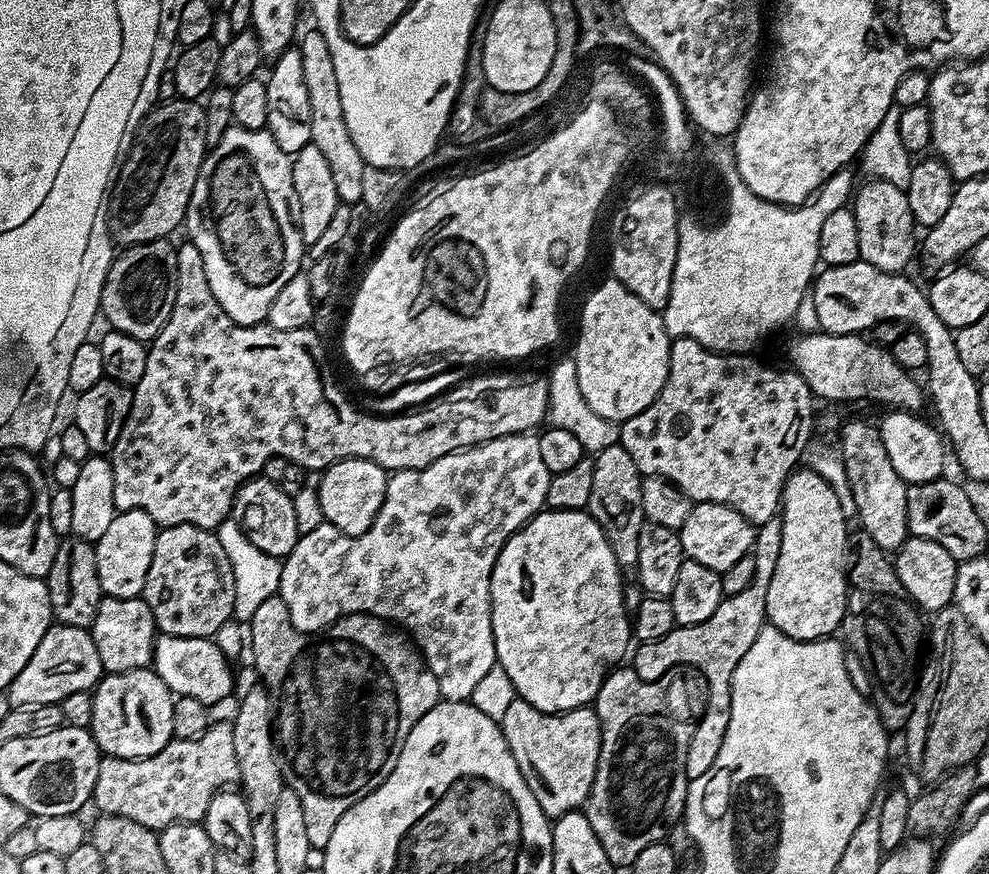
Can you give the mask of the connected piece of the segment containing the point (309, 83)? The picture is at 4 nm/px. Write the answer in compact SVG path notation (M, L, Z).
M309 30L298 40L302 54L302 78L306 78L306 94L310 94L310 134L314 146L322 150L322 155L330 165L330 175L334 177L334 186L338 189L338 198L342 204L354 204L362 198L362 170L364 159L358 154L358 146L354 146L354 138L350 138L350 130L346 130L346 118L342 114L342 98L338 94L338 74L334 74L334 58L330 58L330 46L326 46L326 38L315 30Z

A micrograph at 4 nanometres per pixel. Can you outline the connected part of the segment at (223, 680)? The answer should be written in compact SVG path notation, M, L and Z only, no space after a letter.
M161 633L156 640L152 668L173 695L196 698L209 708L224 701L234 688L231 661L216 642L203 636L170 636Z

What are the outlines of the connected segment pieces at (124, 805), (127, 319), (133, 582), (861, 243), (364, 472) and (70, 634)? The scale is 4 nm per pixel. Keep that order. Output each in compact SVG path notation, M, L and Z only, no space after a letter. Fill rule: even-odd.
M213 723L193 740L172 739L158 754L141 760L123 760L117 756L104 756L98 766L98 782L94 782L92 800L105 816L125 816L142 822L142 826L159 830L171 824L195 824L203 821L210 798L218 791L235 785L240 779L238 758L234 754L234 734L231 723Z
M169 239L129 245L113 259L103 284L101 313L115 332L149 343L159 335L177 298L177 247Z
M136 507L128 512L117 511L114 522L110 522L106 534L94 541L96 561L98 562L98 582L104 596L114 598L134 598L144 591L146 574L154 558L154 542L158 531L158 522L152 513L143 512Z
M868 178L863 182L865 184L861 188L859 185L855 189L854 199L850 204L854 218L856 219L856 225L858 226L858 250L860 251L860 259L865 260L870 266L874 266L883 272L903 273L905 271L904 267L912 260L912 251L915 248L917 251L918 248L918 225L912 218L908 193L905 189L894 186L885 180Z
M346 458L336 460L330 467L319 473L320 480L316 484L318 500L322 502L322 514L325 521L333 528L342 530L347 536L366 534L378 518L378 510L382 510L382 502L386 498L386 486L389 473L373 460L362 458Z
M53 623L46 630L42 642L38 642L38 650L30 654L30 662L22 666L22 670L6 691L14 708L59 704L61 700L70 698L70 694L95 689L103 675L105 670L98 658L98 646L94 646L91 631L78 626Z

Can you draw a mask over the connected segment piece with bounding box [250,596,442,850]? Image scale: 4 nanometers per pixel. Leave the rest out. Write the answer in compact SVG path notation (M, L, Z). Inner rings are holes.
M276 596L266 598L258 610L254 610L250 621L252 636L250 632L250 650L252 646L252 660L260 671L263 687L274 693L274 735L278 745L279 755L282 757L282 771L284 773L285 785L298 794L304 809L302 818L306 822L306 838L310 838L310 846L313 850L322 850L330 842L330 834L334 834L334 826L338 826L338 818L354 806L368 792L374 791L379 784L387 778L390 770L398 762L398 754L406 742L406 734L414 730L418 718L426 714L435 704L440 703L440 687L434 678L434 674L428 668L424 657L420 655L415 643L403 631L397 630L389 621L380 619L379 616L369 616L367 612L359 612L353 616L343 616L341 620L326 629L323 634L312 634L300 632L290 623L290 614L284 604L278 603Z

